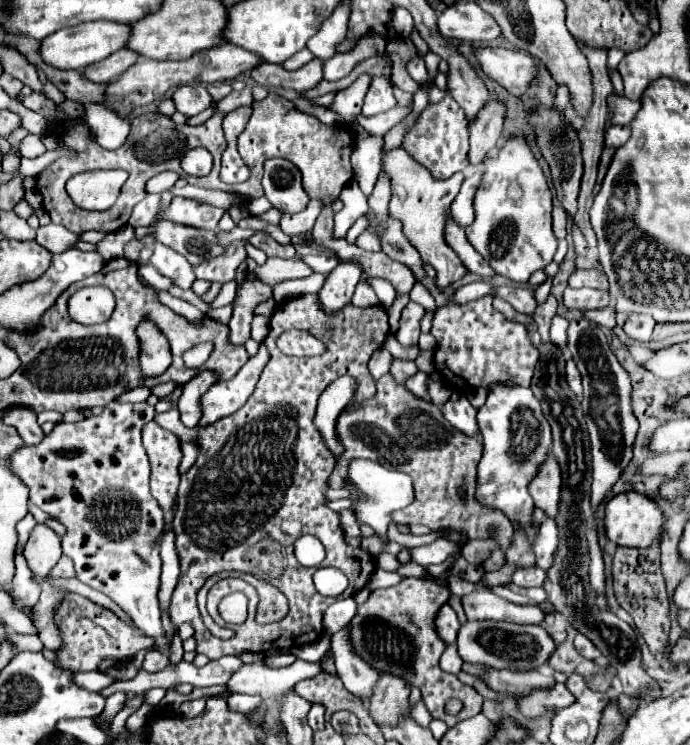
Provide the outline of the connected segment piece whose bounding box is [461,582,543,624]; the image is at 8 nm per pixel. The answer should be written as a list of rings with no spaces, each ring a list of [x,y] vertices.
[[[485,582],[477,590],[461,598],[467,620],[505,620],[513,624],[543,624],[543,612],[533,606],[519,606],[489,592]]]

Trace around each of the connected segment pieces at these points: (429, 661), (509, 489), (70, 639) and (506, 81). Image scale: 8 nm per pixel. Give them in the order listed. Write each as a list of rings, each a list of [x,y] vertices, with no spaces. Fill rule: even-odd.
[[[405,578],[397,586],[371,592],[369,600],[357,606],[357,614],[347,628],[357,656],[369,662],[377,672],[393,672],[393,676],[409,680],[409,686],[417,686],[429,714],[437,720],[445,720],[451,728],[457,722],[479,714],[483,698],[471,686],[461,684],[457,676],[451,676],[439,668],[439,658],[447,644],[437,636],[435,616],[447,600],[449,590],[443,586],[437,586],[431,580]],[[449,698],[459,698],[463,702],[463,710],[457,716],[447,716],[443,712],[443,704]]]
[[[499,382],[491,386],[487,402],[477,412],[477,422],[485,446],[479,462],[477,500],[481,504],[501,508],[509,520],[521,522],[521,528],[527,530],[529,540],[533,540],[537,530],[529,526],[533,500],[529,498],[527,484],[533,480],[551,446],[551,428],[541,412],[541,404],[533,396],[531,388],[505,386]]]
[[[77,594],[69,596],[61,602],[61,606],[57,608],[57,614],[55,614],[55,622],[59,624],[61,636],[65,642],[63,650],[57,652],[59,666],[67,668],[71,672],[97,670],[97,666],[103,658],[127,660],[127,658],[133,658],[139,650],[153,646],[153,640],[143,636],[139,632],[139,628],[127,626],[107,608],[101,608],[101,606],[93,604],[91,600],[77,596]]]
[[[479,48],[475,50],[485,76],[501,84],[513,96],[521,96],[529,82],[535,78],[535,62],[523,52],[505,48]]]

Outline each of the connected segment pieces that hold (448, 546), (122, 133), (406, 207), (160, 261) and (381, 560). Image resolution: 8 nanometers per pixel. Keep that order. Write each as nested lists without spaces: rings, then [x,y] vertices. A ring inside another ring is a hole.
[[[438,539],[435,542],[419,547],[410,548],[411,560],[423,567],[430,564],[440,564],[456,552],[456,544],[447,539]]]
[[[85,104],[87,122],[97,138],[97,144],[107,150],[117,150],[129,136],[129,122],[117,118],[113,110],[103,104]]]
[[[401,148],[391,150],[387,156],[383,154],[385,168],[391,176],[391,202],[389,202],[389,216],[401,220],[403,232],[407,240],[417,248],[423,262],[429,262],[437,270],[437,288],[447,288],[449,284],[461,280],[468,273],[457,254],[445,244],[443,228],[445,228],[445,216],[455,200],[461,180],[465,180],[463,172],[457,172],[449,180],[435,180],[429,170],[425,170],[421,164],[409,158]]]
[[[155,244],[153,256],[151,256],[151,264],[165,276],[173,278],[175,284],[183,290],[189,290],[195,274],[193,274],[193,266],[185,260],[185,256],[173,252],[171,248],[165,248],[163,244]]]
[[[382,553],[377,557],[377,566],[385,571],[393,572],[398,570],[401,564],[395,555],[390,553]]]

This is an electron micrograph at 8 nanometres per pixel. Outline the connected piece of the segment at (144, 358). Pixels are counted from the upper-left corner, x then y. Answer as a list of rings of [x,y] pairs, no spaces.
[[[145,318],[137,326],[137,336],[141,342],[141,354],[139,354],[141,376],[145,378],[161,376],[171,364],[171,350],[165,334],[153,320]]]

